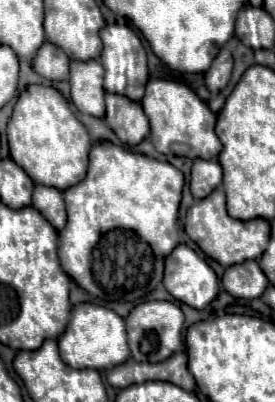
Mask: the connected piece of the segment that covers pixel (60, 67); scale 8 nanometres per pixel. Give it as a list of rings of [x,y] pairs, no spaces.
[[[50,42],[42,44],[42,48],[38,50],[38,54],[32,62],[34,70],[52,82],[68,80],[68,64],[70,64],[70,60],[64,54],[64,50]]]

